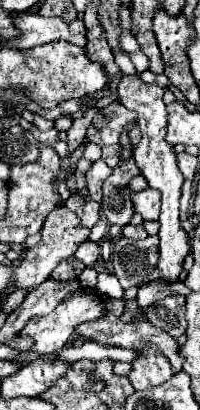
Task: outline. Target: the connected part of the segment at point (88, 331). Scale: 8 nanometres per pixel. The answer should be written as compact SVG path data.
M105 297L103 301L103 307L105 307L105 313L95 319L95 321L89 321L89 323L81 323L77 325L75 333L83 339L89 339L89 341L95 341L99 345L117 345L117 347L125 347L125 349L135 349L135 351L141 351L143 347L147 345L155 345L171 363L173 367L173 373L179 373L181 371L181 365L183 365L183 357L179 355L179 347L177 347L177 341L173 337L169 337L169 333L165 333L163 329L157 329L155 325L149 323L147 317L143 315L137 315L133 321L125 323L121 321L123 313L125 313L125 301L123 299L109 299Z

